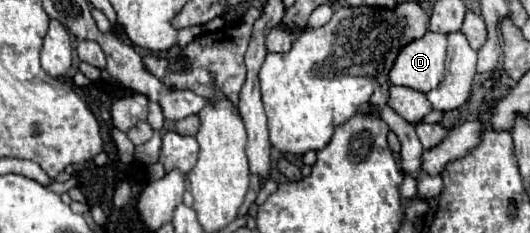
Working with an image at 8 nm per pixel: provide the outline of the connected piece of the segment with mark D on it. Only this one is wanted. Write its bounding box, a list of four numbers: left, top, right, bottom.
[389,30,447,92]

